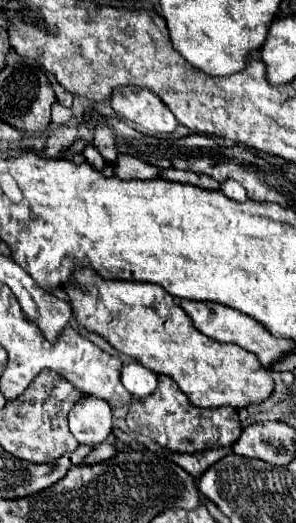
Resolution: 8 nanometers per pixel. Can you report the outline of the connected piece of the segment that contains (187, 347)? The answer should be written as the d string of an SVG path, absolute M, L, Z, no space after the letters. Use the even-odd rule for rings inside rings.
M89 270L73 272L73 280L65 284L65 292L69 296L69 304L73 308L73 318L79 326L83 326L89 332L99 334L105 338L119 354L131 356L145 368L165 374L177 382L177 386L187 394L193 406L199 408L217 408L217 406L233 406L241 408L253 402L261 402L269 398L273 392L273 380L269 376L269 370L261 368L257 356L253 352L247 352L239 348L237 344L221 344L217 340L207 338L201 334L189 316L179 308L173 296L169 296L163 288L157 288L157 284L137 284L137 282L123 282L123 280L105 280Z

